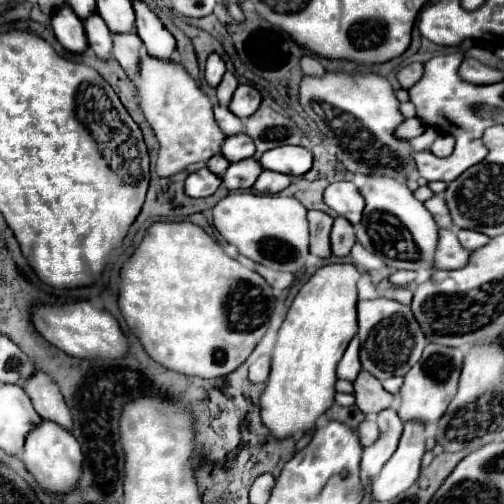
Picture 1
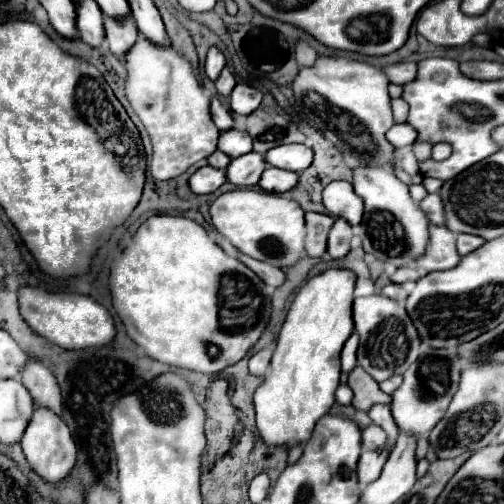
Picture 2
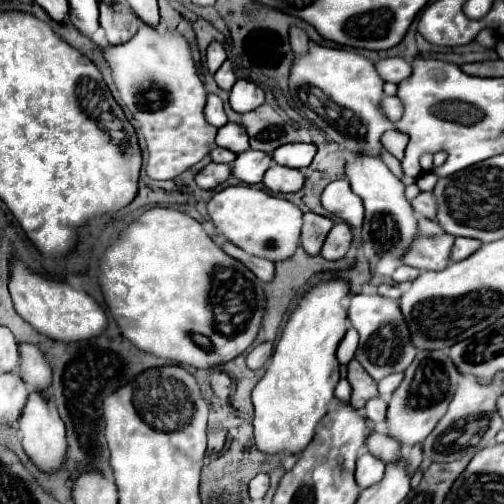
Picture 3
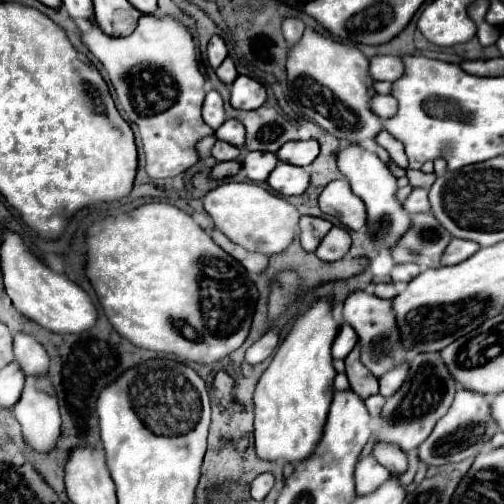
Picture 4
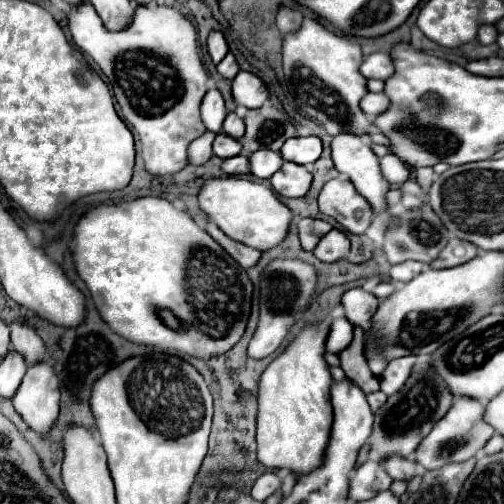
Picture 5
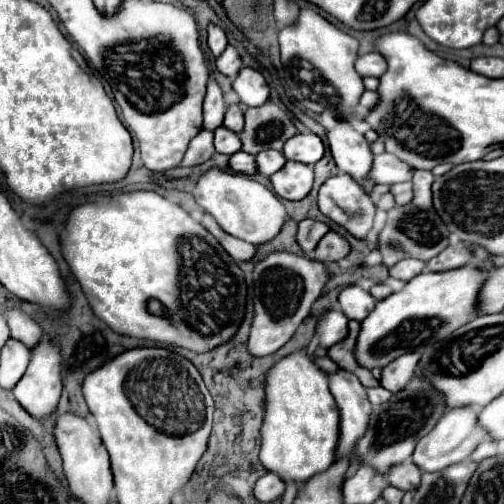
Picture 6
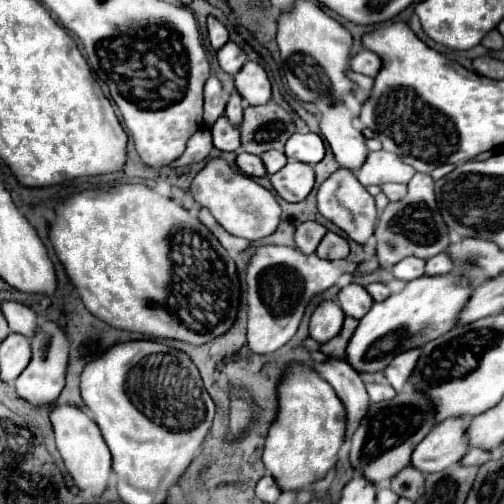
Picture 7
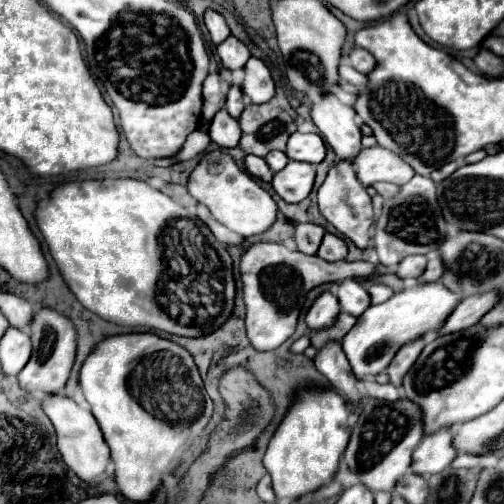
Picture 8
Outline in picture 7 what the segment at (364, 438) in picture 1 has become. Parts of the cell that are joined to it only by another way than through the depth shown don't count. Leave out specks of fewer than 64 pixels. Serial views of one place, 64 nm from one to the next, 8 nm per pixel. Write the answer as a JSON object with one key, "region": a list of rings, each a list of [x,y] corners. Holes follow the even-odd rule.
{"region":[[[412,466],[404,468],[404,472],[398,472],[390,480],[390,488],[398,496],[406,496],[410,500],[418,500],[420,494],[424,492],[424,474]]]}

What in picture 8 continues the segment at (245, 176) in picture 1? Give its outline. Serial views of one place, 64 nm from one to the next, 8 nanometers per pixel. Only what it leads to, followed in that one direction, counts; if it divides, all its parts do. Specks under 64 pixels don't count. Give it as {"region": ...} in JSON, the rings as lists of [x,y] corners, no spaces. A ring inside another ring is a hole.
{"region":[[[280,150],[270,152],[264,160],[266,160],[266,164],[270,166],[272,172],[278,172],[278,170],[282,170],[282,168],[288,164],[288,156],[286,156],[284,152],[280,152]]]}

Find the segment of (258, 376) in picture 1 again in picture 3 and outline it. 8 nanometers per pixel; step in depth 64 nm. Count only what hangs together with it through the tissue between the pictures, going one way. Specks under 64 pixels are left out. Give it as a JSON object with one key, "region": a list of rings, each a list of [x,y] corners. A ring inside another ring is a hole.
{"region":[[[266,342],[266,344],[260,344],[260,346],[252,348],[250,354],[246,356],[248,368],[252,368],[252,370],[260,370],[260,368],[264,368],[266,362],[270,360],[272,352],[274,352],[274,344],[272,344],[272,342]]]}

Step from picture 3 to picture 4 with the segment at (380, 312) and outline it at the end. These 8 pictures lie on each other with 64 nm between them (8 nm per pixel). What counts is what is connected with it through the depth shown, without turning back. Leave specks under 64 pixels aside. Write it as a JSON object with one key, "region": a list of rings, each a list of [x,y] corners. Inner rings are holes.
{"region":[[[362,290],[352,292],[344,302],[344,322],[348,322],[360,336],[360,360],[376,378],[410,360],[410,352],[400,344],[400,330],[396,328],[396,316],[392,316],[392,300]]]}

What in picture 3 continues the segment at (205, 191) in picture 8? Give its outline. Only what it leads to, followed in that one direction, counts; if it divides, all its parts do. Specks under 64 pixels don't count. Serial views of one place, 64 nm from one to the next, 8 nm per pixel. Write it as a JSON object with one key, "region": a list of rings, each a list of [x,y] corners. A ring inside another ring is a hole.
{"region":[[[228,186],[210,198],[208,214],[220,234],[224,234],[232,244],[252,256],[260,256],[270,262],[284,262],[292,258],[300,246],[300,208],[296,208],[296,204],[288,202],[286,198],[274,196],[266,190],[252,186]]]}

